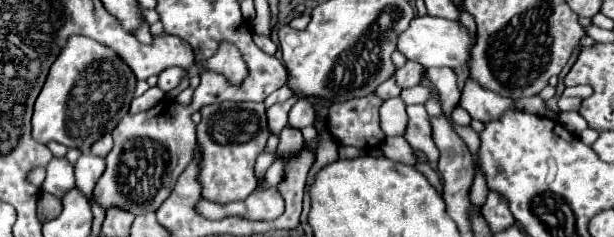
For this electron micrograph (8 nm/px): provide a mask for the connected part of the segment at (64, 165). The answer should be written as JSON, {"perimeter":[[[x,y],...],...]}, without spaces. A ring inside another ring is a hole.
{"perimeter":[[[53,158],[47,166],[47,176],[41,190],[57,198],[63,198],[73,186],[75,186],[73,166],[67,162],[67,158]]]}

